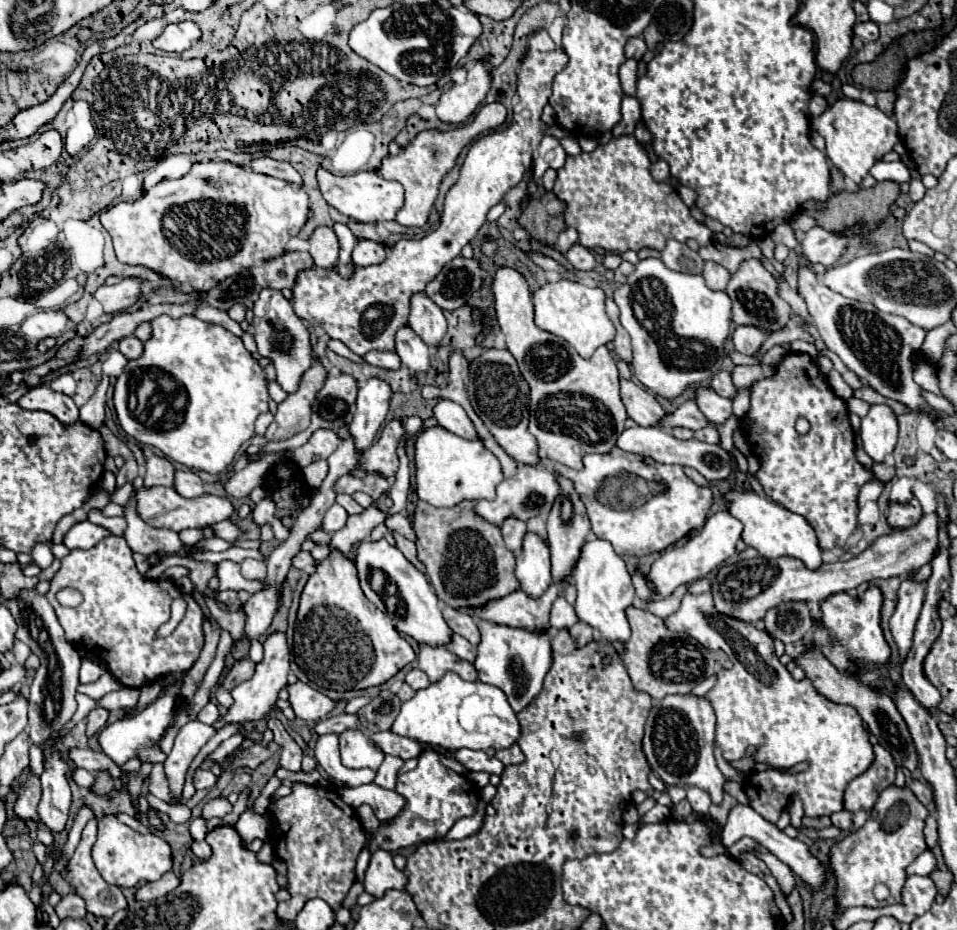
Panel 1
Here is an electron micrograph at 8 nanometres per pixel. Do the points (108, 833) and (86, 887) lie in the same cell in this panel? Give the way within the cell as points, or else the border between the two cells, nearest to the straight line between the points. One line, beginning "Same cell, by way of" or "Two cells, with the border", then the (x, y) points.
Two cells, with the border (98, 821), (98, 833), (92, 848), (92, 858), (95, 867), (99, 871), (99, 875), (109, 885), (122, 888)

